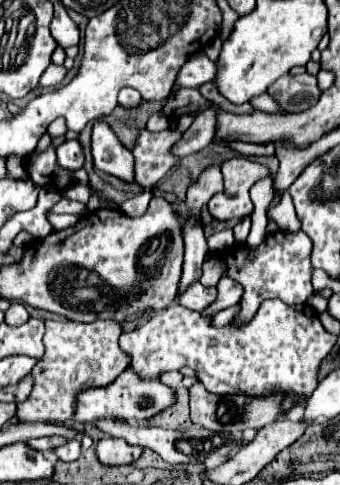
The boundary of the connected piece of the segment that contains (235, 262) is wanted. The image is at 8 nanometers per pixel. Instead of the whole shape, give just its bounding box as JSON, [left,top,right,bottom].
[222,231,314,323]

